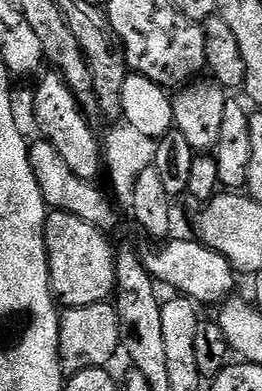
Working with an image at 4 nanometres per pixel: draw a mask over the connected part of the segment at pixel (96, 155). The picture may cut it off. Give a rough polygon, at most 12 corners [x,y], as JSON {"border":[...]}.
{"border":[[60,73],[33,93],[38,134],[79,179],[103,173],[103,141]]}

